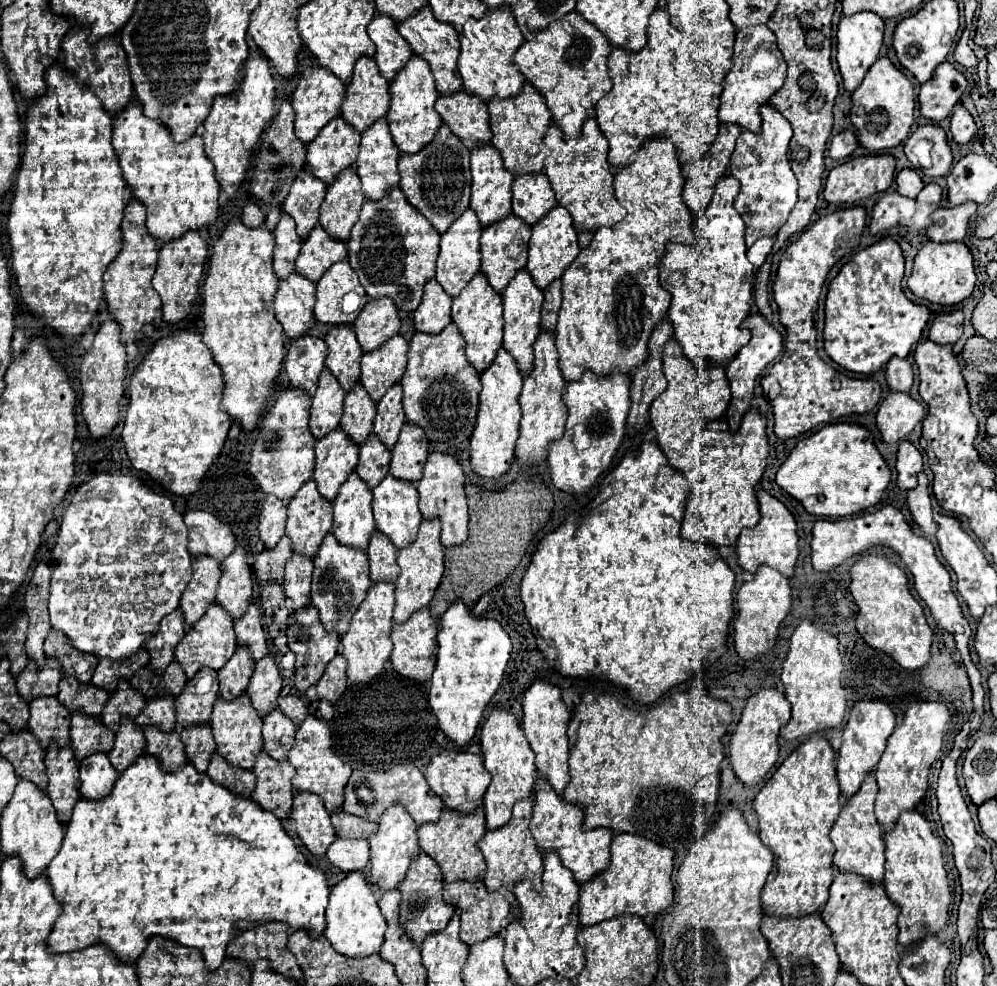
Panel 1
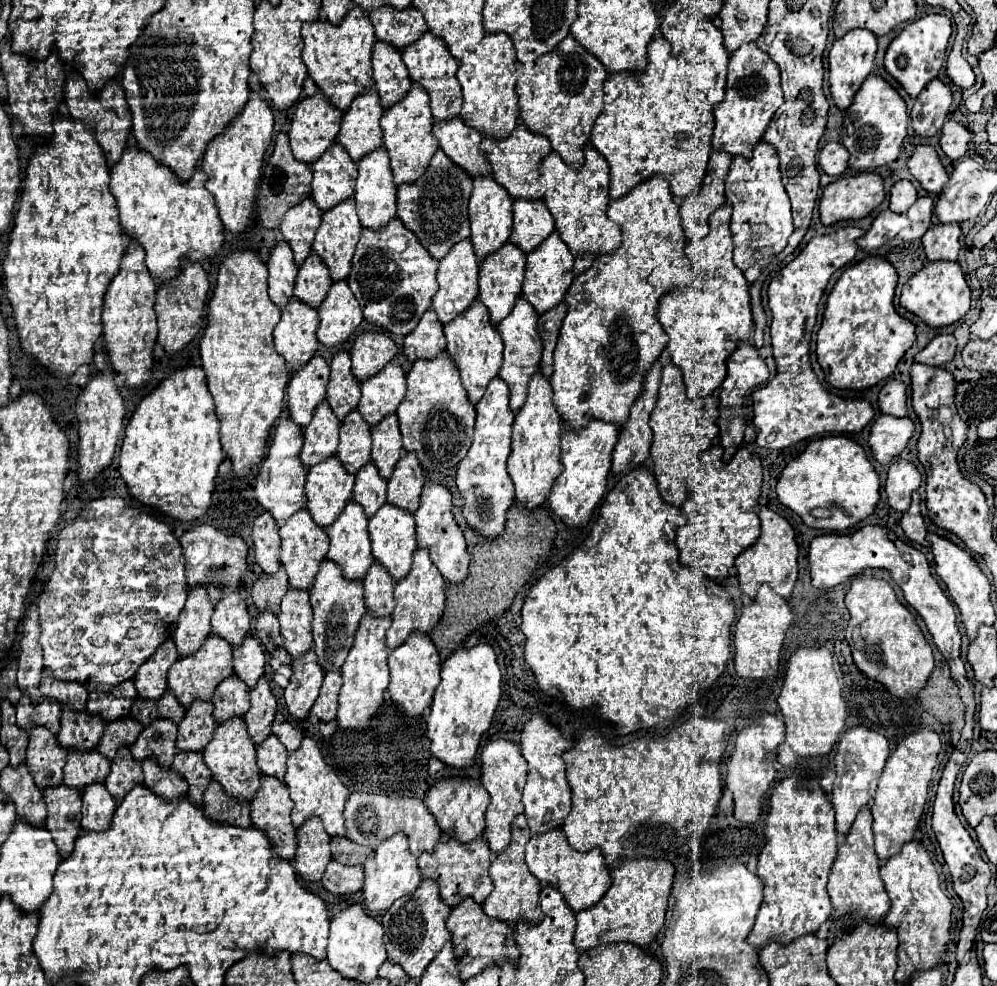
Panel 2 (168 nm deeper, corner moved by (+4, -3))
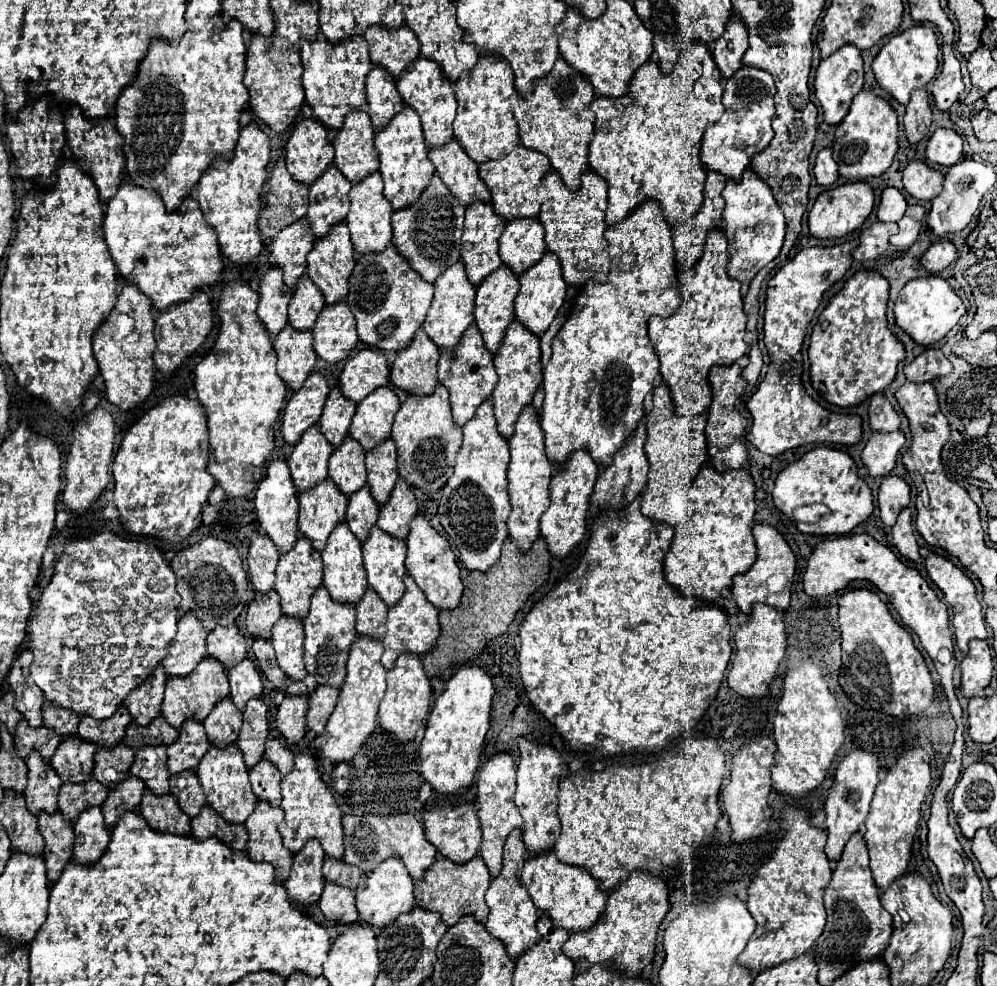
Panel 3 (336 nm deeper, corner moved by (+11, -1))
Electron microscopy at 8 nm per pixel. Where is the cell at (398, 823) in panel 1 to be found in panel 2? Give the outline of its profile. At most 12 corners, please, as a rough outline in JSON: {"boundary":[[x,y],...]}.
{"boundary":[[394,834],[364,864],[364,906],[384,914],[422,878]]}

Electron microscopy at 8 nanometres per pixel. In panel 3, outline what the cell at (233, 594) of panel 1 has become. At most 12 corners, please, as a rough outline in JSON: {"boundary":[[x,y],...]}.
{"boundary":[[217,626],[207,636],[207,656],[231,668],[247,656],[237,626]]}

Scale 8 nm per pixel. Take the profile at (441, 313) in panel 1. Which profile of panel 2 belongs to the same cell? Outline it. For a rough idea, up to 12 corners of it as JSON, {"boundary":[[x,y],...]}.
{"boundary":[[434,310],[404,338],[410,362],[434,360],[446,338]]}

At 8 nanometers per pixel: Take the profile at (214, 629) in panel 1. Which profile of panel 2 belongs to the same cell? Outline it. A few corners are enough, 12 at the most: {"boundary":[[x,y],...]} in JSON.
{"boundary":[[206,638],[174,662],[168,690],[182,708],[210,700],[234,674],[232,646]]}

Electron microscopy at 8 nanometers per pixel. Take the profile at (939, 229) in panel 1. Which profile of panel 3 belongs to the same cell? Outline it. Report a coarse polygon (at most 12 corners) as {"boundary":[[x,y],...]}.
{"boundary":[[947,238],[935,240],[921,258],[929,274],[939,274],[957,258]]}

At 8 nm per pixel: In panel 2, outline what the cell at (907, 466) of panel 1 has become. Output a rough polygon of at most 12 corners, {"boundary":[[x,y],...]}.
{"boundary":[[894,462],[884,488],[888,504],[906,512],[922,476],[912,462]]}

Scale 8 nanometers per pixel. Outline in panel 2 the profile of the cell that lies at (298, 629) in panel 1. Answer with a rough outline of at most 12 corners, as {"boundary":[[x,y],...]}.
{"boundary":[[314,650],[292,662],[284,690],[290,716],[308,718],[324,672]]}

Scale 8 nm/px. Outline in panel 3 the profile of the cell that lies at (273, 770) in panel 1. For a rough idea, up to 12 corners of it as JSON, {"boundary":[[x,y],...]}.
{"boundary":[[259,800],[247,818],[247,854],[289,876],[293,854],[277,824],[283,808]]}

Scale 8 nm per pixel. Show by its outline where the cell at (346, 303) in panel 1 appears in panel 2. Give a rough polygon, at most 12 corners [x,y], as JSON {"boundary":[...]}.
{"boundary":[[346,282],[318,308],[318,342],[344,344],[362,310]]}

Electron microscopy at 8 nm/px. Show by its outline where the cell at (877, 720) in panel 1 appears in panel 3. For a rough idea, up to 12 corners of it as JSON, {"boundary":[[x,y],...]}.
{"boundary":[[851,750],[825,800],[827,852],[839,860],[865,822],[879,760]]}

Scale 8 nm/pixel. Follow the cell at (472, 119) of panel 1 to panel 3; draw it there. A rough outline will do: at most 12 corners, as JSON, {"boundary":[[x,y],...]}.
{"boundary":[[451,138],[431,148],[441,180],[467,206],[489,202],[477,162]]}

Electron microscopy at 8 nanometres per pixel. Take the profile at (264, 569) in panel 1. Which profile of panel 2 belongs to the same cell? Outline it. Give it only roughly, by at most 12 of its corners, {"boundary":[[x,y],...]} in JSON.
{"boundary":[[284,568],[264,574],[252,586],[252,602],[260,612],[280,614],[288,590]]}

